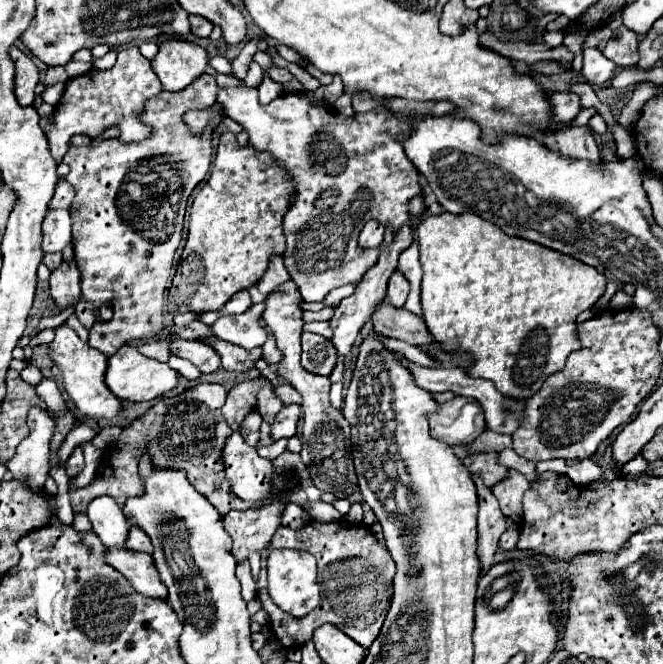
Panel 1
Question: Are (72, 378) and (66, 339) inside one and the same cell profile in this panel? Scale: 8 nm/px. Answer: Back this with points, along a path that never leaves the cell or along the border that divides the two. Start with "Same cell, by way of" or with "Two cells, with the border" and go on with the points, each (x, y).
Same cell, by way of (69, 359)

